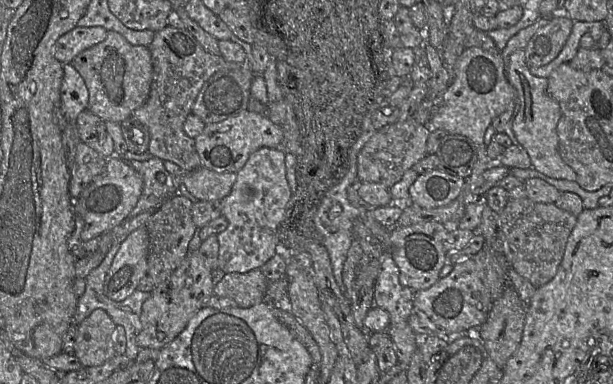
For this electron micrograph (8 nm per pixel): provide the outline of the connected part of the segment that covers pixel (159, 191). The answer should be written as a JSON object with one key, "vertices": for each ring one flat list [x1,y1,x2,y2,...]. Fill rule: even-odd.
{"vertices":[[153,156,147,161,134,160,130,164,141,176,143,189,136,206,125,219,131,219,145,211,155,211,176,194,188,198,193,204,199,201,184,184,175,187,174,176,166,170,162,159]]}

